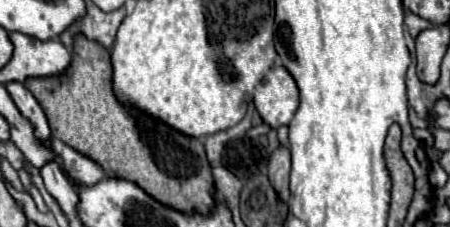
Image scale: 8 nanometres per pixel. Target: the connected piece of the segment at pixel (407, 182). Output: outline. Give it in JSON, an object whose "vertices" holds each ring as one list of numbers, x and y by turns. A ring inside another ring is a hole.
{"vertices":[[391,125,385,141,387,169,393,179,391,191,391,211,407,211,415,191,415,179,407,159,401,155,401,127]]}

